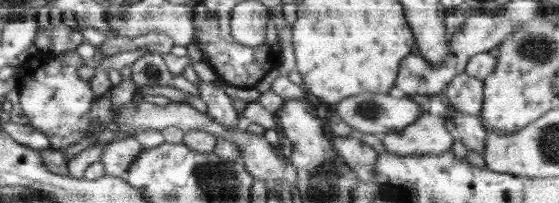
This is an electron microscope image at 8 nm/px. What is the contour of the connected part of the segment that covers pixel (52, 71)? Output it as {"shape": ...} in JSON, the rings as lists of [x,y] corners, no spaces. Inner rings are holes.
{"shape":[[[68,50],[59,54],[39,51],[32,58],[20,65],[20,72],[16,74],[20,109],[28,117],[32,127],[42,132],[50,141],[51,149],[66,151],[67,147],[80,143],[90,135],[88,129],[92,118],[92,100],[94,93],[90,91],[90,85],[86,79],[82,81],[78,77],[78,69],[84,65],[84,59],[74,50]]]}

